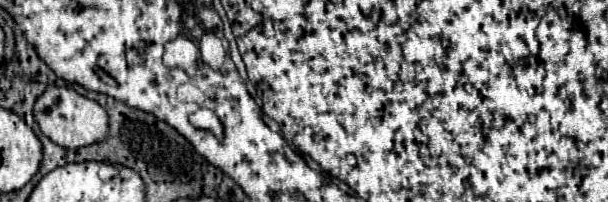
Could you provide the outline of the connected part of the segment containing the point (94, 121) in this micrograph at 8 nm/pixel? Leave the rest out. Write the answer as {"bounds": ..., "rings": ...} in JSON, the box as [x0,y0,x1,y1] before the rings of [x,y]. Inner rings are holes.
{"bounds":[34,85,108,149],"rings":[[[48,85],[44,95],[40,95],[40,99],[36,99],[36,103],[34,103],[34,119],[40,127],[40,131],[50,141],[54,141],[56,145],[66,147],[66,149],[70,149],[70,147],[78,149],[84,145],[92,145],[96,141],[102,141],[108,133],[106,109],[100,107],[96,101],[86,99],[68,87]]]}

